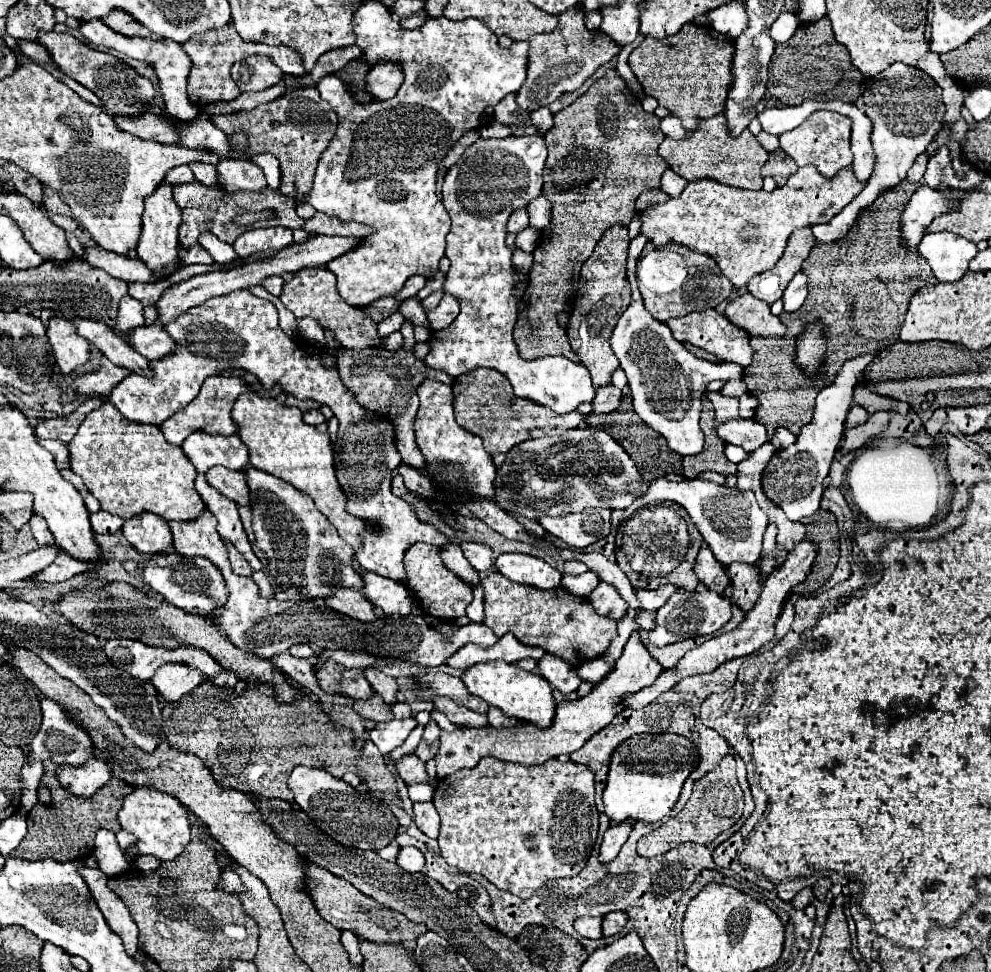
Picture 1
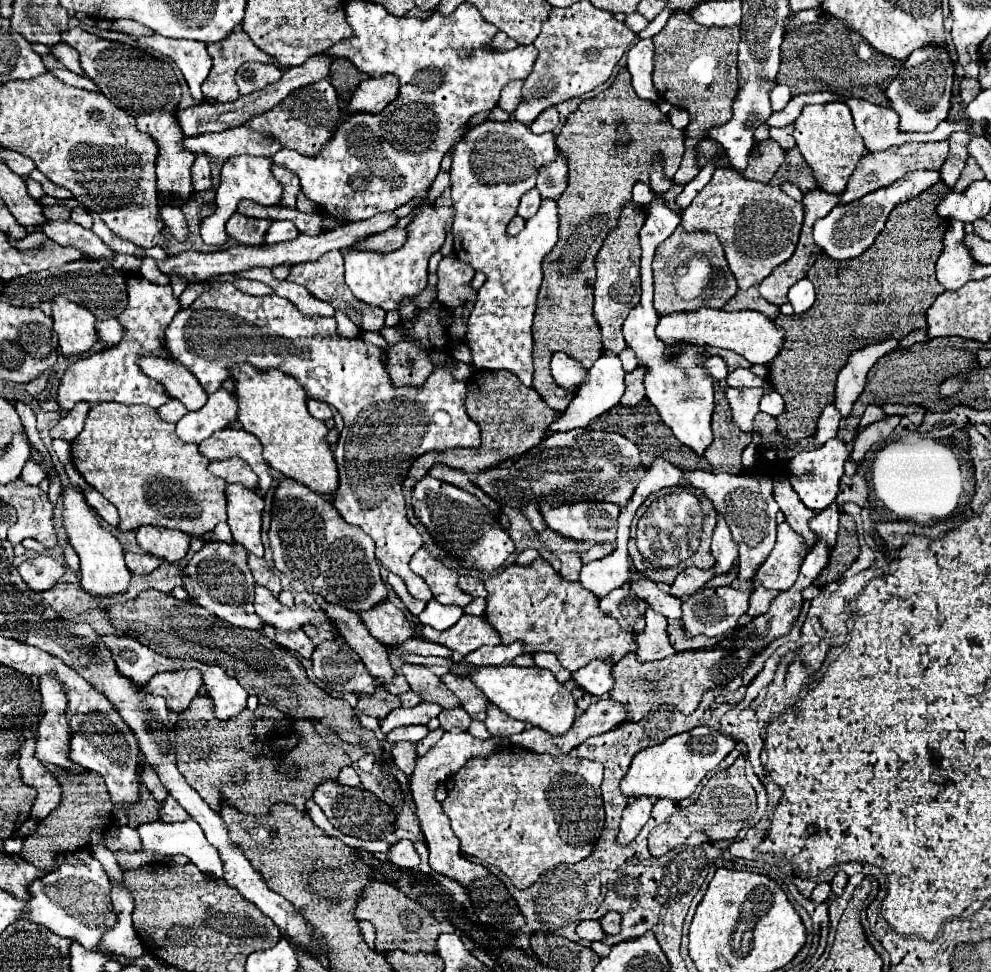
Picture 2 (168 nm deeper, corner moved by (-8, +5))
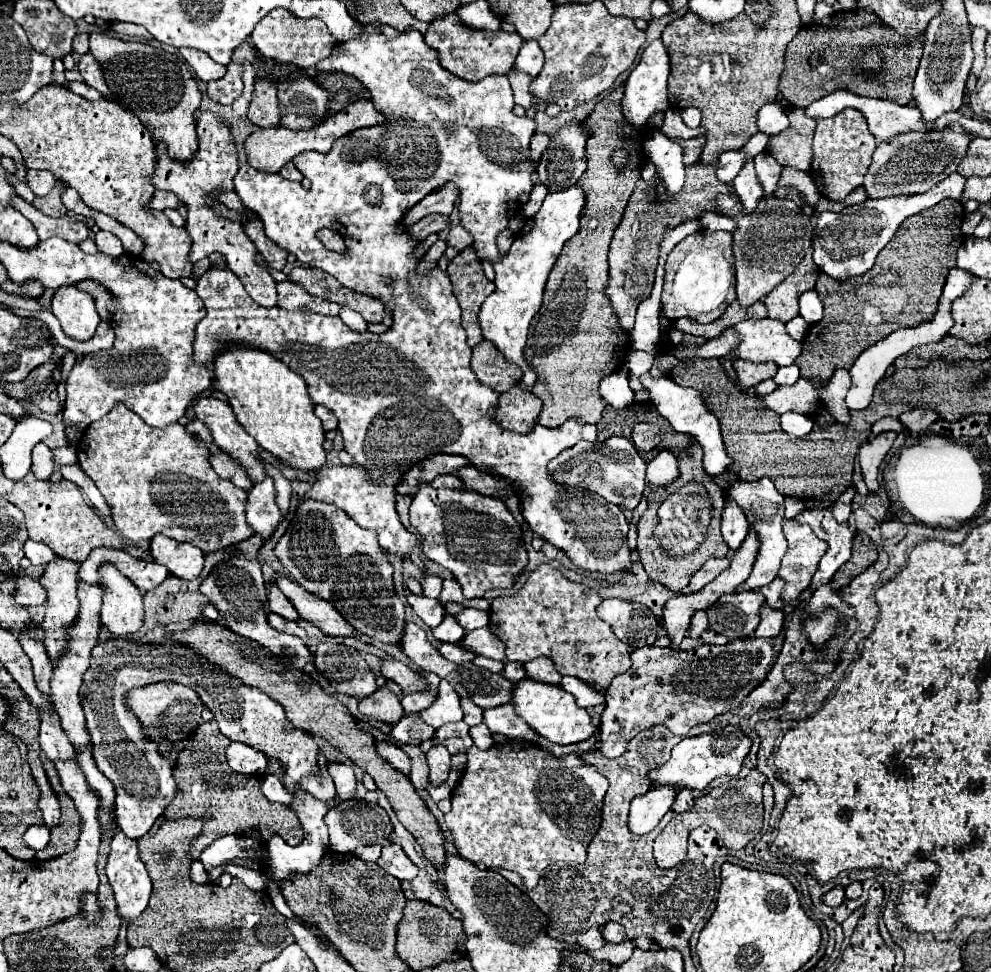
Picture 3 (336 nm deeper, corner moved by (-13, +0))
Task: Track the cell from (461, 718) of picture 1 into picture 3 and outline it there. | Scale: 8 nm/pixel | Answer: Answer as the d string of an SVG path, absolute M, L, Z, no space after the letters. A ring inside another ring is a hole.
M386 659L382 663L382 675L394 683L398 683L404 693L414 693L414 691L424 691L428 687L428 681L414 671L410 665L404 665L396 659Z

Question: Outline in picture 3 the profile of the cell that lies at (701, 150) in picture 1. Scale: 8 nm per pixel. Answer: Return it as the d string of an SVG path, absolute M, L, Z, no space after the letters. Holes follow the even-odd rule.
M788 165L782 167L780 181L778 181L776 187L784 187L784 185L796 187L806 197L806 205L810 205L810 207L814 207L816 201L818 201L818 197L820 197L818 189L816 189L816 185L812 181L812 177L808 173L804 173L804 171L798 171L798 169L788 167Z

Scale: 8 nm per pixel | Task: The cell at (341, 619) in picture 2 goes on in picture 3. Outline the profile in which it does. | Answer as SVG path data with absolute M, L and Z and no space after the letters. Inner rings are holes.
M278 575L276 583L280 591L290 599L290 603L298 609L302 619L316 625L322 633L334 637L358 637L356 629L328 601L316 597L314 593L308 593L306 589L300 589L300 585L286 579L284 575Z

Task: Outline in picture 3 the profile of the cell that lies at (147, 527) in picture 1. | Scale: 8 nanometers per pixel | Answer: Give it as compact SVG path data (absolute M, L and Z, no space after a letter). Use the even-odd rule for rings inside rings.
M156 535L150 539L150 555L172 575L188 581L196 579L204 565L204 553L198 547L190 543L178 543L164 535Z

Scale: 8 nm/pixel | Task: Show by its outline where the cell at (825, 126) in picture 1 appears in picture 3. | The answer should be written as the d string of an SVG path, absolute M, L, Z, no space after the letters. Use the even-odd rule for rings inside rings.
M844 109L834 117L818 119L812 141L814 157L810 175L818 185L820 195L834 201L842 201L852 189L862 185L874 149L876 149L876 139L868 133L868 125L862 113L854 109Z

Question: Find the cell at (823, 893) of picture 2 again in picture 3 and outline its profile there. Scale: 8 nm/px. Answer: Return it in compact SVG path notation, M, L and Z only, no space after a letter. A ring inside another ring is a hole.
M834 887L824 895L824 903L828 907L838 907L844 901L844 887Z

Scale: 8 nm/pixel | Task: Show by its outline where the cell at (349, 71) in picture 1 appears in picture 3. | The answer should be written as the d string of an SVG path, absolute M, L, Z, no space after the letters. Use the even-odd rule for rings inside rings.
M318 73L316 75L316 83L326 87L330 93L328 105L330 105L330 113L338 113L344 107L348 107L352 101L364 97L370 99L370 93L366 91L366 87L362 87L362 83L358 79L354 79L352 75L344 75L344 73Z

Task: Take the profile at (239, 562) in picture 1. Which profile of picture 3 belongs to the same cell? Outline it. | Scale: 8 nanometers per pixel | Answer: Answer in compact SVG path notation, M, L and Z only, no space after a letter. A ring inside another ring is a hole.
M276 581L266 583L266 589L268 589L268 607L270 607L270 611L272 611L272 613L278 613L278 615L282 615L282 617L286 617L286 619L296 621L296 619L298 619L298 613L296 613L296 609L292 609L292 605L290 605L290 601L284 597L284 593L278 589Z

